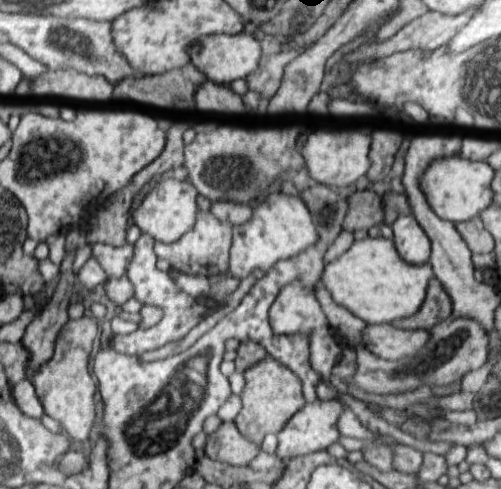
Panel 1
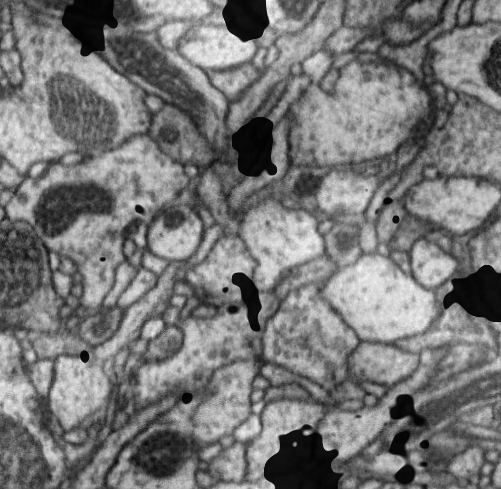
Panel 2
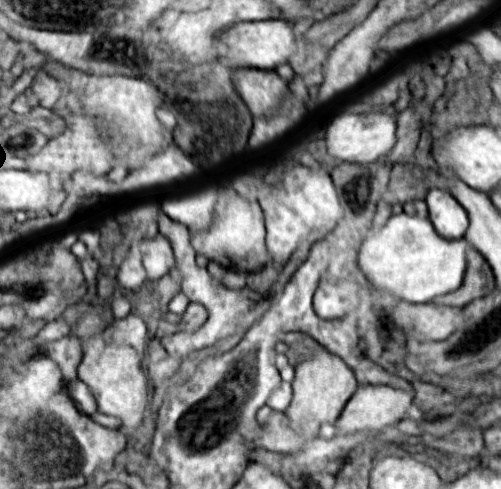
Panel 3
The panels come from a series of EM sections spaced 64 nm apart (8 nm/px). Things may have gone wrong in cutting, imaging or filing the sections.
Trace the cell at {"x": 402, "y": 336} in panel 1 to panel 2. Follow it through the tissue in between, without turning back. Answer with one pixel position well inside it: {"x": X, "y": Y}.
{"x": 382, "y": 364}

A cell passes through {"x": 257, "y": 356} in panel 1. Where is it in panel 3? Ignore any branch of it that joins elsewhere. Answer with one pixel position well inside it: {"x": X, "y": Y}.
{"x": 303, "y": 350}

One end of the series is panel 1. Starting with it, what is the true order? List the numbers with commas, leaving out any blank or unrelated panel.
1, 3, 2

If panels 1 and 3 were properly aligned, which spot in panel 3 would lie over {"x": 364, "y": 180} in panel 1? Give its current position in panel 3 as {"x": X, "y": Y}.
{"x": 392, "y": 155}

